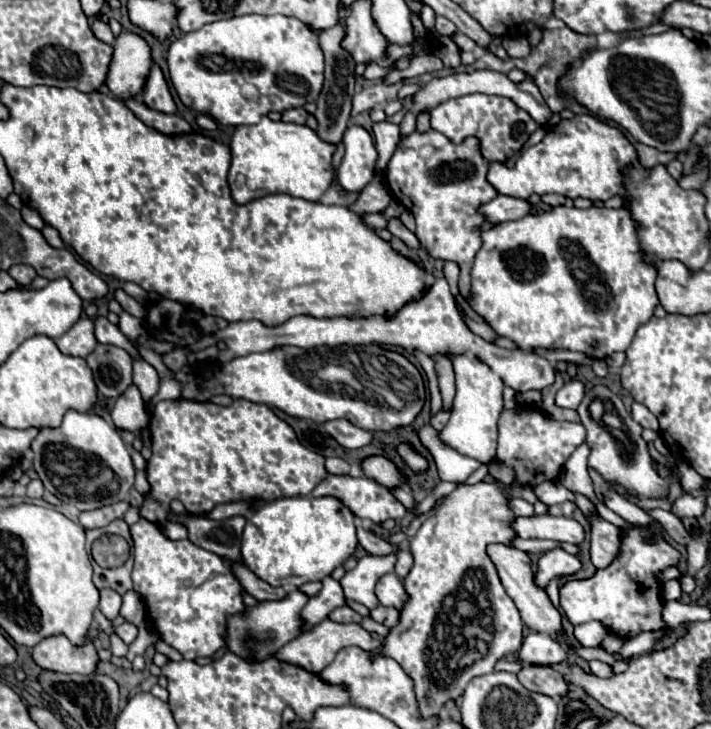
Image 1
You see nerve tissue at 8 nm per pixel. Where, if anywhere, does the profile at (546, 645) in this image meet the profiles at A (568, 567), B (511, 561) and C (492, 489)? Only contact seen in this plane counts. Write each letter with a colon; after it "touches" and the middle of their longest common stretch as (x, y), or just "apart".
A: apart
B: touches (543, 633)
C: touches (520, 645)

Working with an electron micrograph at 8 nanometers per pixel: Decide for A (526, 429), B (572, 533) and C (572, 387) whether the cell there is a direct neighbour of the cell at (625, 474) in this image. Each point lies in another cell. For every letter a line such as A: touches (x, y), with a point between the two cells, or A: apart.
A: touches (585, 430)
B: apart
C: touches (581, 399)

